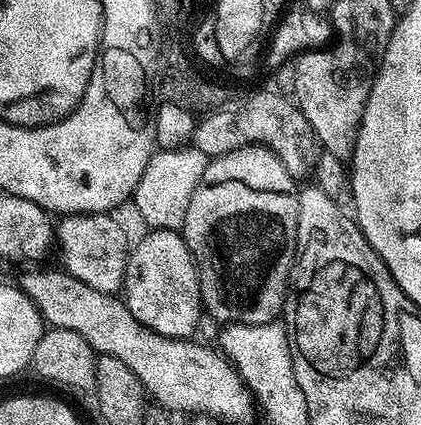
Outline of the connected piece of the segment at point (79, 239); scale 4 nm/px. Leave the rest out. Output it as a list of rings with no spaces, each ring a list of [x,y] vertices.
[[[72,213],[60,221],[63,222],[57,225],[57,249],[63,252],[62,268],[97,291],[118,294],[123,288],[129,246],[112,214]]]

